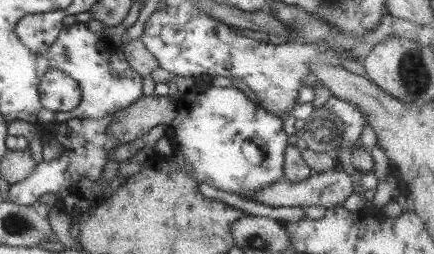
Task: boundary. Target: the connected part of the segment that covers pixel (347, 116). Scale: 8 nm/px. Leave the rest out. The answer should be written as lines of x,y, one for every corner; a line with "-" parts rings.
333,96
325,102
324,108
337,115
337,119
343,124
342,139
338,148
351,146
359,137
363,126
366,125
363,114
358,111
358,107
354,104
349,104

